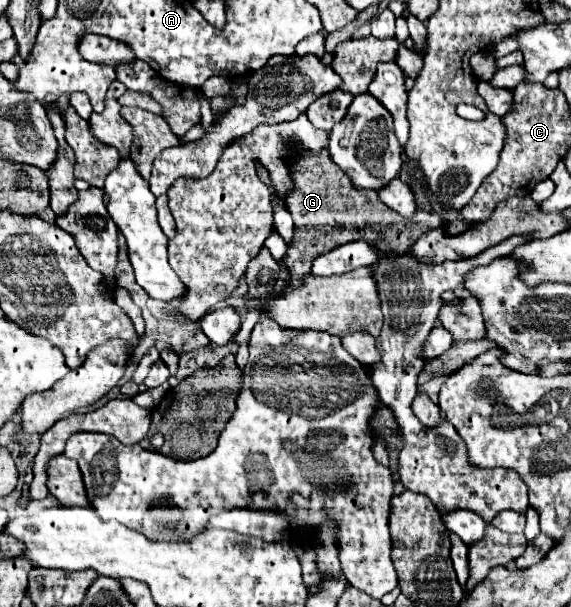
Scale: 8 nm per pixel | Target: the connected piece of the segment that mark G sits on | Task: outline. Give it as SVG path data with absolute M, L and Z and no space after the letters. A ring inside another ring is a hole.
M327 150L311 154L311 162L299 162L295 156L289 158L289 172L295 188L289 190L285 202L295 220L295 234L287 254L323 254L351 240L365 240L369 244L377 242L381 250L403 252L409 250L419 236L429 232L429 228L423 228L413 220L405 220L401 214L393 218L389 208L377 198L375 190L357 190L353 182L349 182L349 176L331 162Z

